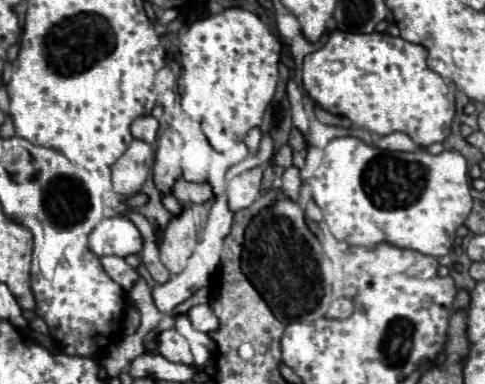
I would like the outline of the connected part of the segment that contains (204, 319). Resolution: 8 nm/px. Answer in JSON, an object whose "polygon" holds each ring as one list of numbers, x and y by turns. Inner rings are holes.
{"polygon":[[196,305,186,315,192,321,192,327,196,331,210,333,210,331,216,331,218,329,218,317,212,313,212,309,208,305]]}

